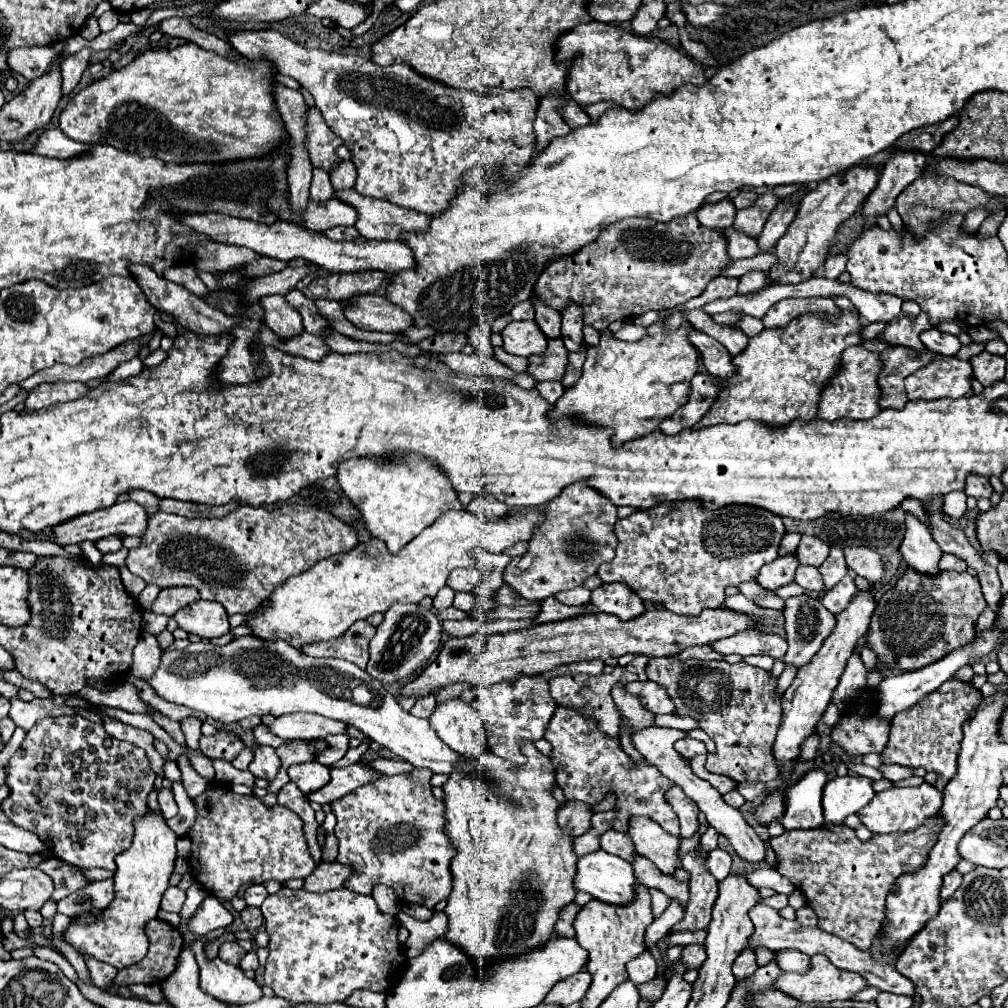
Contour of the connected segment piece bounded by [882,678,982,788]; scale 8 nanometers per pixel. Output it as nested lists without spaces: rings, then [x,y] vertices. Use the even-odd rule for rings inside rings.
[[[948,680],[940,692],[934,696],[928,696],[928,700],[922,700],[912,712],[902,712],[892,720],[890,728],[890,740],[882,752],[884,764],[902,764],[912,768],[926,768],[928,772],[938,772],[940,782],[936,782],[936,788],[944,788],[944,784],[956,774],[956,756],[960,750],[962,740],[962,726],[970,718],[972,710],[976,710],[982,702],[980,690],[976,690],[970,682],[962,680]]]

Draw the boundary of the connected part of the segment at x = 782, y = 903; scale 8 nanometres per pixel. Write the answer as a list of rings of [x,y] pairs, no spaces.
[[[774,894],[774,896],[770,896],[770,898],[760,898],[760,904],[766,904],[766,906],[780,910],[780,908],[788,906],[788,896],[784,896],[784,894]]]

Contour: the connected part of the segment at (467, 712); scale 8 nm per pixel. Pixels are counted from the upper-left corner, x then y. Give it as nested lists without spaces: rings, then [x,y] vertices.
[[[450,698],[436,706],[428,718],[436,734],[458,754],[480,756],[486,748],[486,730],[480,714],[460,698]]]

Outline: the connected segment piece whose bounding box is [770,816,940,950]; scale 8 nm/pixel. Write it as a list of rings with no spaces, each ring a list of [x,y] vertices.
[[[932,816],[932,820],[916,832],[874,834],[868,842],[860,842],[852,828],[844,824],[824,824],[814,830],[786,830],[770,838],[770,844],[778,858],[776,870],[780,872],[782,868],[780,874],[806,896],[808,906],[812,906],[818,916],[818,928],[868,950],[868,944],[872,944],[884,922],[886,896],[896,876],[924,864],[924,852],[928,852],[936,828],[940,828],[940,824],[936,824],[936,816]]]

